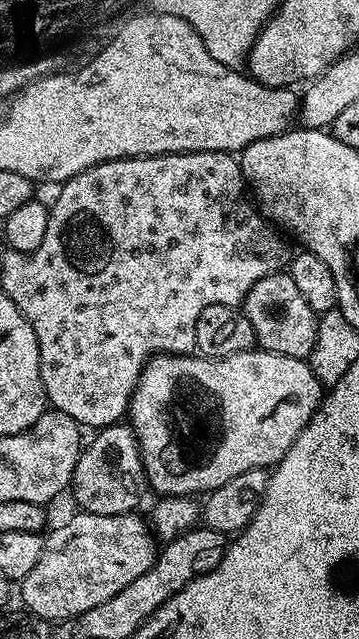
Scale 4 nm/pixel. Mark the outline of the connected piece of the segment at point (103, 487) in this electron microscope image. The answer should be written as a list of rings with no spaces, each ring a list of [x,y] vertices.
[[[126,422],[114,423],[112,427],[101,427],[94,432],[91,440],[86,440],[80,450],[79,460],[73,469],[73,477],[69,488],[70,494],[75,494],[75,503],[80,512],[88,515],[130,515],[143,499],[143,491],[148,490],[147,474],[143,468],[143,458],[139,452],[139,442],[135,430]]]

